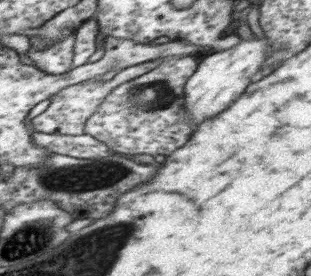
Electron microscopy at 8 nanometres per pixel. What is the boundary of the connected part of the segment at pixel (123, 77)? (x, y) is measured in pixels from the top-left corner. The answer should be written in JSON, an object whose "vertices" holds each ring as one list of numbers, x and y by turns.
{"vertices":[[150,60,145,63,138,63,137,65,118,70,108,81,97,79,83,80,77,84,63,87,50,97,50,103,47,108,31,119,31,127,33,127,33,131,47,134,57,133,57,135,66,136,83,135,85,121,89,119,92,113,95,113,95,109,99,107,99,103,103,101,105,96,111,93,117,85,131,82,140,75,153,70,153,68,157,67,159,64,161,64,161,61]]}

